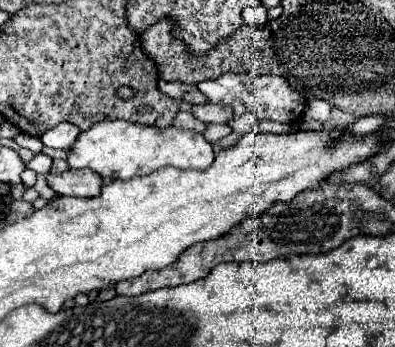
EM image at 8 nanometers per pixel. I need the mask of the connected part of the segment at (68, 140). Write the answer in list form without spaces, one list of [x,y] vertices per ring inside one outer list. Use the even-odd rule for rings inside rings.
[[[64,122],[64,124],[58,124],[56,128],[50,128],[48,132],[44,132],[44,136],[40,136],[40,140],[42,140],[42,144],[72,144],[78,134],[80,134],[80,128],[76,124]]]

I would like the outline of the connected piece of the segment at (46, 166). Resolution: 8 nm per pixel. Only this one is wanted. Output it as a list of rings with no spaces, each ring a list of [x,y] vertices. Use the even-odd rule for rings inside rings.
[[[36,154],[28,164],[26,164],[30,170],[34,172],[40,172],[40,174],[48,174],[50,168],[52,168],[52,158],[48,158],[46,154]]]

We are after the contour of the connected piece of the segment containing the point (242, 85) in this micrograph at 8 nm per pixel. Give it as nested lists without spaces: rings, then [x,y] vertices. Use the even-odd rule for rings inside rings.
[[[226,72],[224,76],[216,80],[204,80],[198,84],[198,88],[208,96],[212,104],[228,104],[234,106],[234,118],[228,122],[234,132],[248,132],[252,126],[256,126],[260,120],[274,120],[282,124],[294,124],[302,118],[306,100],[300,92],[290,88],[286,80],[280,76],[266,76],[266,74],[234,74]]]

